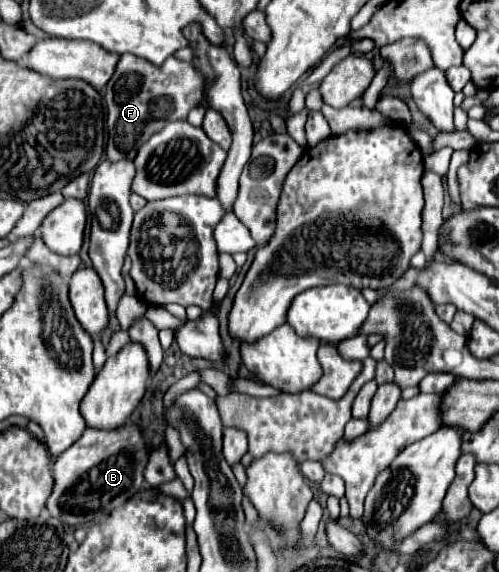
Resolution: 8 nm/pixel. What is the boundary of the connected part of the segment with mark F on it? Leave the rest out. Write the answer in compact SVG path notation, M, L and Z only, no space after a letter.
M130 53L120 55L118 65L110 81L106 83L106 93L104 93L104 103L106 103L106 125L108 125L108 145L106 145L106 157L110 161L118 161L122 157L134 159L138 147L148 141L154 133L158 133L166 123L176 121L176 119L186 119L188 111L198 107L204 97L204 77L196 69L192 61L180 61L176 57L168 57L164 65L148 65L148 61L140 57L132 57Z

